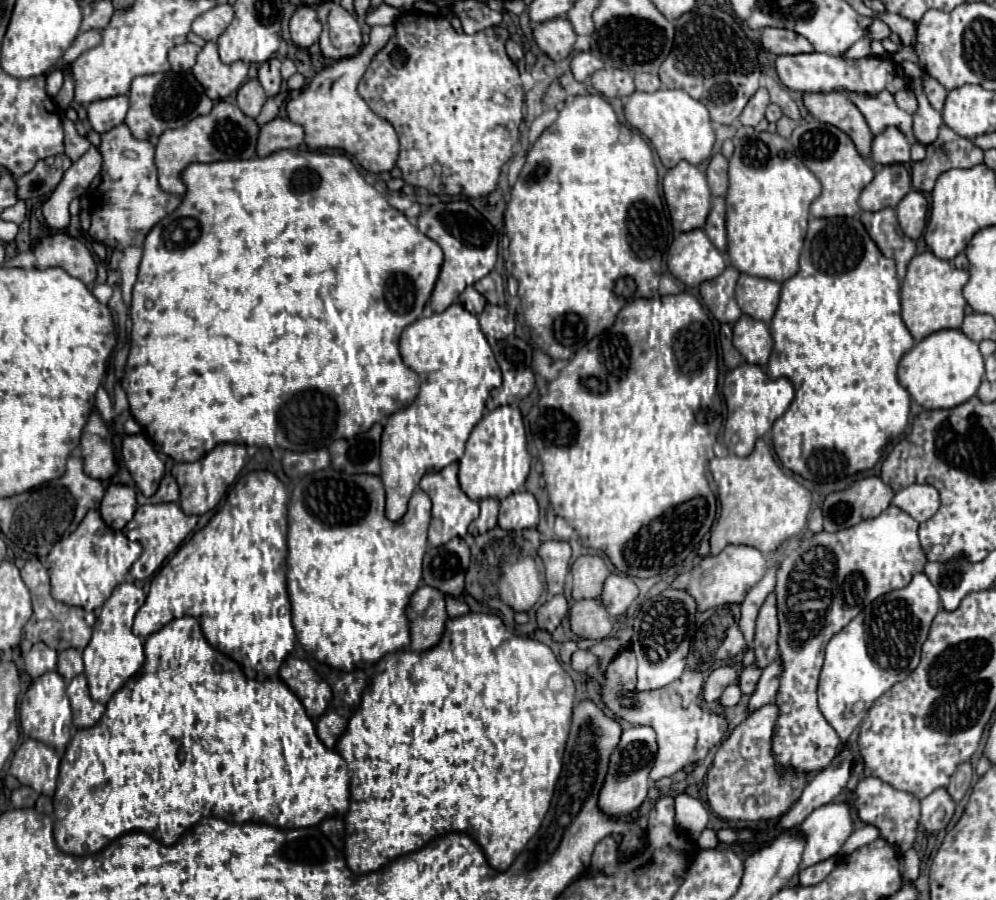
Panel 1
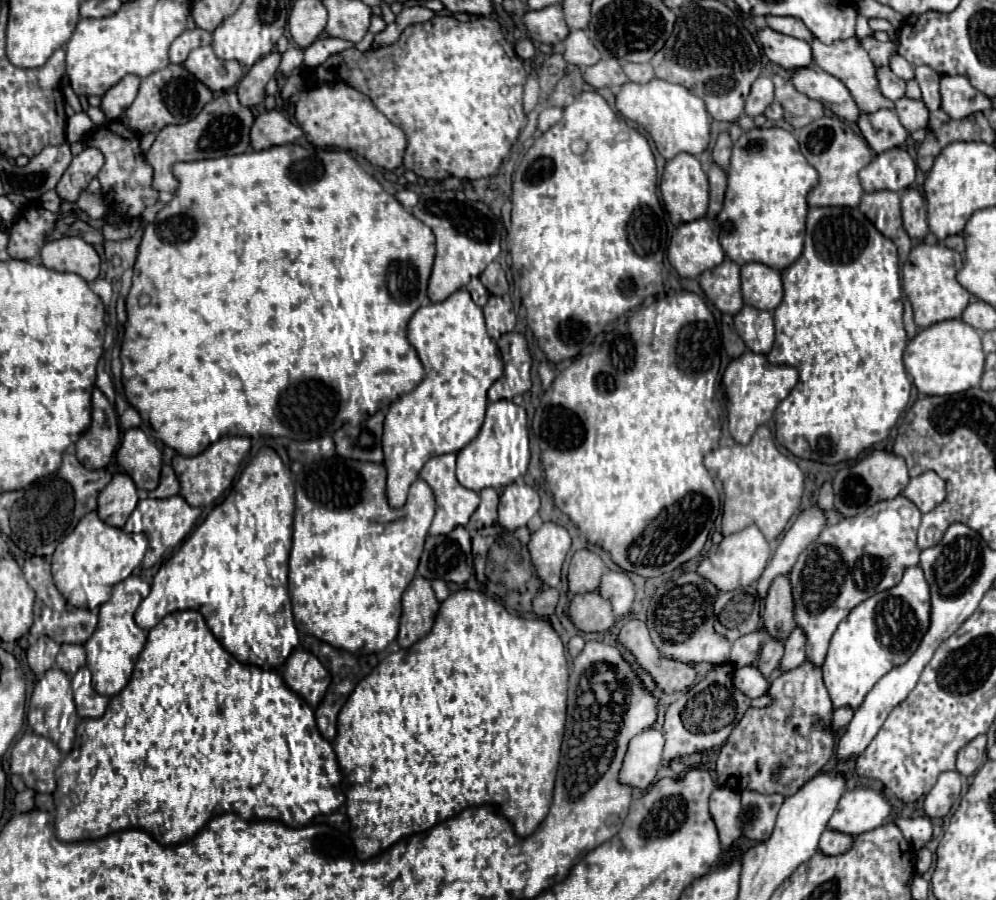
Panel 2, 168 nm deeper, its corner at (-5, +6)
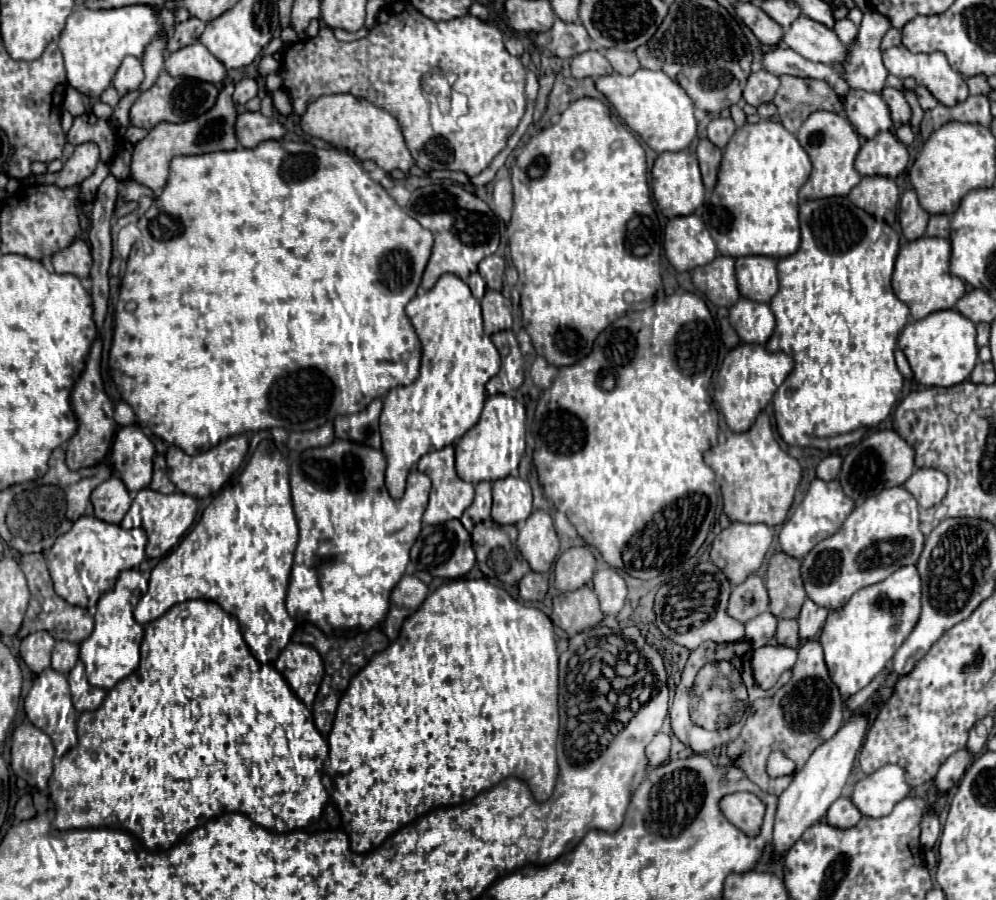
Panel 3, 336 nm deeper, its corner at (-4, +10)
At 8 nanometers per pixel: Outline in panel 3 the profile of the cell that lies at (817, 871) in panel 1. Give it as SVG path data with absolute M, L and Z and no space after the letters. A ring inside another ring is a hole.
M840 797L838 801L834 801L834 805L830 805L826 823L836 829L852 829L860 821L860 817L862 815L858 813L858 809L854 809L854 805L850 805L850 799Z

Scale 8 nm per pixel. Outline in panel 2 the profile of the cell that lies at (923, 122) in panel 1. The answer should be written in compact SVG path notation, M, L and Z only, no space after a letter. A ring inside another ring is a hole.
M901 97L899 101L895 101L895 113L897 113L901 125L909 133L913 133L913 131L917 131L921 127L927 127L929 111L927 111L923 101L913 101L913 99Z

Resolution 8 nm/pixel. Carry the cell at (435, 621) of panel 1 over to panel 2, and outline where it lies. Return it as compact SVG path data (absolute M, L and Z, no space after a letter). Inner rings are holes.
M417 575L409 583L401 599L401 621L397 633L399 647L407 649L415 641L425 637L431 631L437 609L439 609L439 601L433 595L431 583L421 575Z

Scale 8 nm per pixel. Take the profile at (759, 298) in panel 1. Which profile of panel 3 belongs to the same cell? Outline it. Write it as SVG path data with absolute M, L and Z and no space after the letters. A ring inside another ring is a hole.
M750 255L736 259L736 277L742 297L758 303L770 303L778 293L776 259L764 255Z

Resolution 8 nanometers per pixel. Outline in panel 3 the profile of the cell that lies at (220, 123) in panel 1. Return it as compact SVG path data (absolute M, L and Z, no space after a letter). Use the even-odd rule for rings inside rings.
M226 83L220 89L214 107L196 119L184 121L184 123L158 123L154 129L150 129L146 139L142 139L134 147L132 165L130 165L132 179L140 185L150 187L152 191L160 191L168 181L168 165L172 157L236 149L238 147L238 137L236 137L238 109L236 109L236 103L232 101L232 91L234 91L234 85Z

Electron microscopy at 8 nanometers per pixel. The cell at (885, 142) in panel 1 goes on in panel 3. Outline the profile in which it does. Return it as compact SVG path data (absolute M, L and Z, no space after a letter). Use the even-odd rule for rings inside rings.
M850 89L844 99L844 111L856 131L866 139L874 139L878 133L890 131L894 125L890 107L878 93Z

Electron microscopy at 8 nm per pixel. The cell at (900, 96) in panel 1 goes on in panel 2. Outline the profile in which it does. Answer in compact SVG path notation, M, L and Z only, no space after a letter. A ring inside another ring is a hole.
M887 65L877 67L877 77L879 77L879 91L883 93L883 97L897 101L899 97L905 95L905 81L893 75L893 71Z

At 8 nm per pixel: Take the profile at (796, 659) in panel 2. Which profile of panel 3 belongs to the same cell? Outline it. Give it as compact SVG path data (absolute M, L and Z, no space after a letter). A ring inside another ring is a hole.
M804 601L802 611L798 615L798 635L800 635L800 641L808 641L808 639L816 637L820 633L820 629L824 627L826 617L828 617L826 609L814 605L812 601Z

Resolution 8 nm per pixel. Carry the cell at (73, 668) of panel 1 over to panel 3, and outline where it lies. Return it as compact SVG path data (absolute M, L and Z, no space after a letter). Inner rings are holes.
M56 641L54 651L52 651L52 669L60 671L60 673L70 673L70 669L76 665L80 655L80 647L78 643L70 643L70 641Z

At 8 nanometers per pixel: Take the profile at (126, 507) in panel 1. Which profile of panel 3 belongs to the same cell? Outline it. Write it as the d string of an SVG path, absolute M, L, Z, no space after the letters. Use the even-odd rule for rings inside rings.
M110 477L92 493L94 515L106 523L120 523L130 509L132 497L122 479Z

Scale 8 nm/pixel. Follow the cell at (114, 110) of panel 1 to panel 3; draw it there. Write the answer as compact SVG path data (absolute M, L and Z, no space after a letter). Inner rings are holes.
M126 57L120 65L120 69L114 75L112 85L116 87L118 95L124 97L130 91L138 91L140 83L144 81L144 71L142 71L142 63L136 57Z

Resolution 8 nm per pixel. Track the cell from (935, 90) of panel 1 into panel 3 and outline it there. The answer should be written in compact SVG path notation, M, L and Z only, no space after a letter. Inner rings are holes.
M916 87L916 95L918 95L918 101L920 101L920 107L926 111L926 109L934 109L934 105L938 105L938 101L934 99L934 95L926 89L926 87Z

